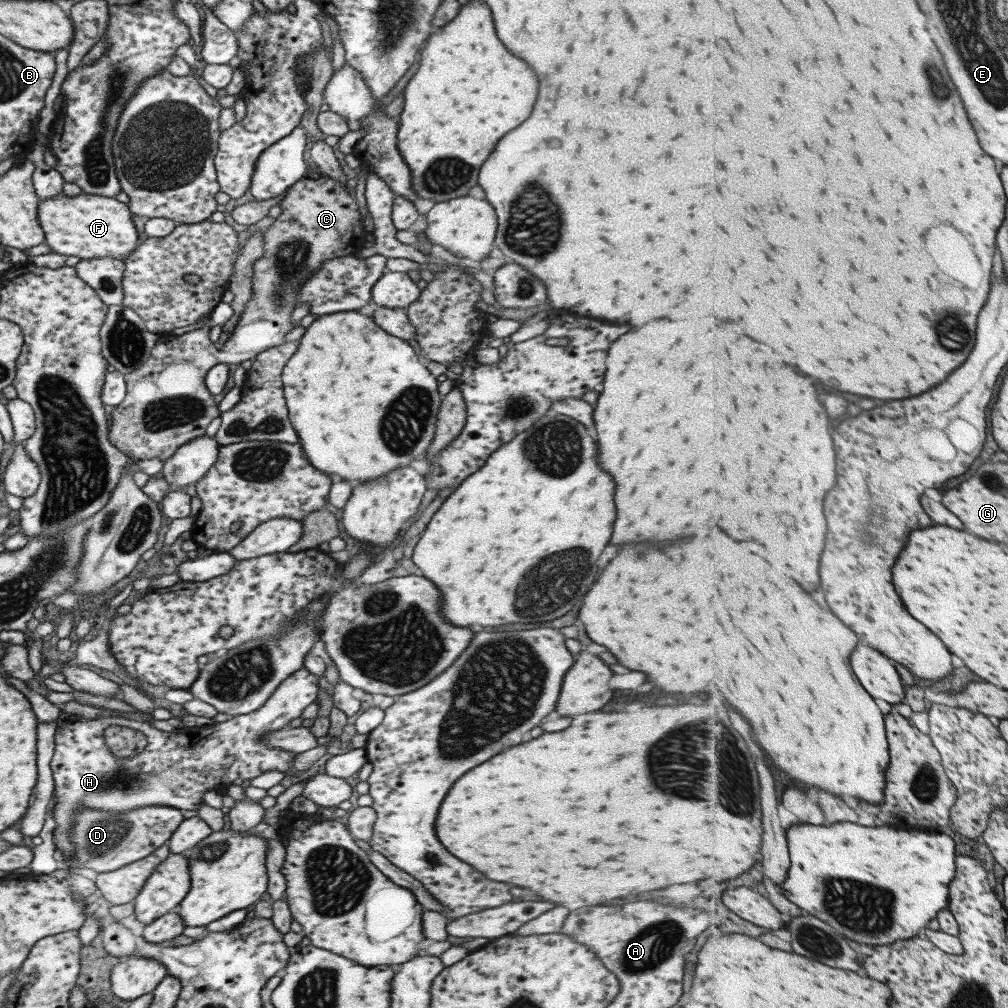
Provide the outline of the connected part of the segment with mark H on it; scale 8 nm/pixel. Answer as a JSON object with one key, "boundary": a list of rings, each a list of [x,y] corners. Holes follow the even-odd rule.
{"boundary":[[[300,668],[274,690],[262,707],[250,714],[241,714],[205,727],[183,727],[176,732],[164,732],[144,720],[126,717],[88,719],[69,715],[64,727],[56,731],[55,749],[50,761],[55,782],[53,813],[58,825],[53,830],[53,836],[61,861],[60,868],[68,874],[70,870],[76,870],[70,863],[74,858],[70,830],[77,822],[74,816],[84,808],[102,812],[110,810],[114,814],[124,814],[144,806],[198,810],[198,806],[205,804],[204,794],[208,790],[222,791],[238,778],[251,781],[270,770],[289,771],[296,753],[280,747],[268,747],[260,740],[268,732],[296,724],[301,720],[304,708],[317,702],[319,685],[313,675],[308,669]],[[112,724],[140,730],[148,741],[142,753],[132,757],[114,755],[104,741],[104,730]]]}

